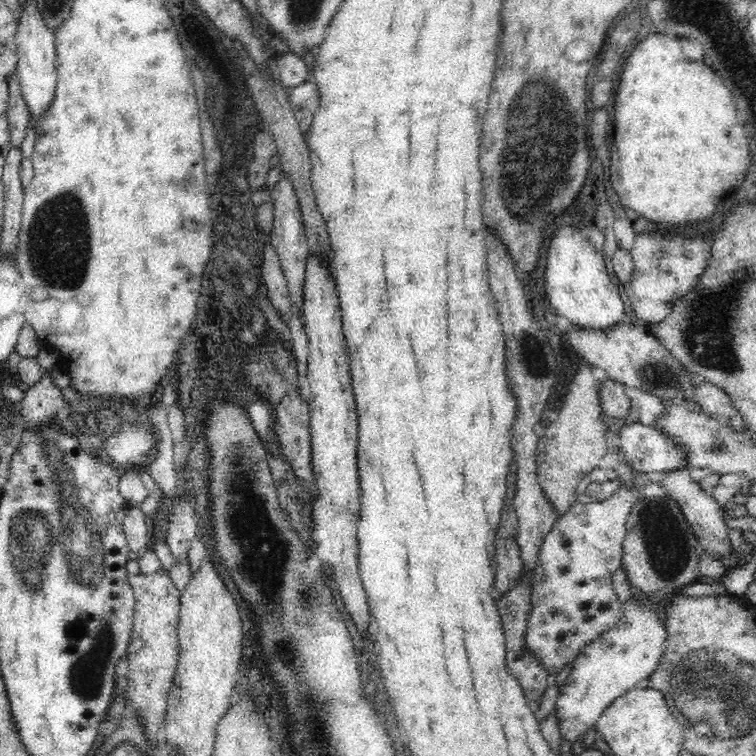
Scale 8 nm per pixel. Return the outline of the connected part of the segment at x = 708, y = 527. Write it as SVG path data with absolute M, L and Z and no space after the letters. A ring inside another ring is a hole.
M688 468L666 472L666 476L660 481L660 484L664 486L666 496L672 497L680 506L688 525L697 536L702 550L713 554L716 559L726 560L730 556L730 552L732 552L732 546L730 546L730 538L728 538L730 530L728 530L726 522L724 522L725 510L722 510L719 502L711 494L704 494L699 483L690 477Z

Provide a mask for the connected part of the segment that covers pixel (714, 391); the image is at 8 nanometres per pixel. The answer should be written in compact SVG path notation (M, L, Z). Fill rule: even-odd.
M692 382L692 385L694 385L693 398L703 408L704 413L719 418L724 416L727 420L738 419L737 408L721 388L710 382L704 385Z

